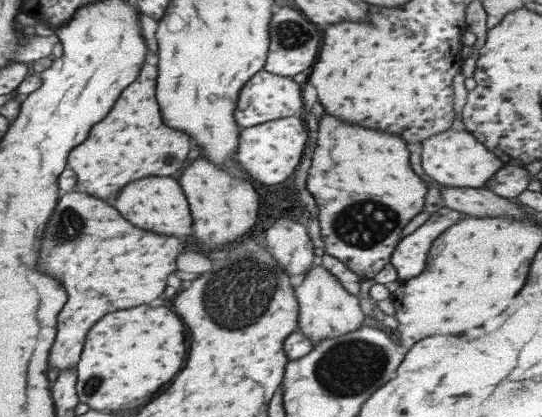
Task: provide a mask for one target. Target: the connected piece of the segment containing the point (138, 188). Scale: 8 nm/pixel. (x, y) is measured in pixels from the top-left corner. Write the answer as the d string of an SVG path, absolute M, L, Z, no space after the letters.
M176 176L173 177L147 177L129 183L115 199L115 209L121 213L123 219L127 219L137 229L159 233L159 235L171 235L171 237L185 237L191 233L192 219L185 194Z

